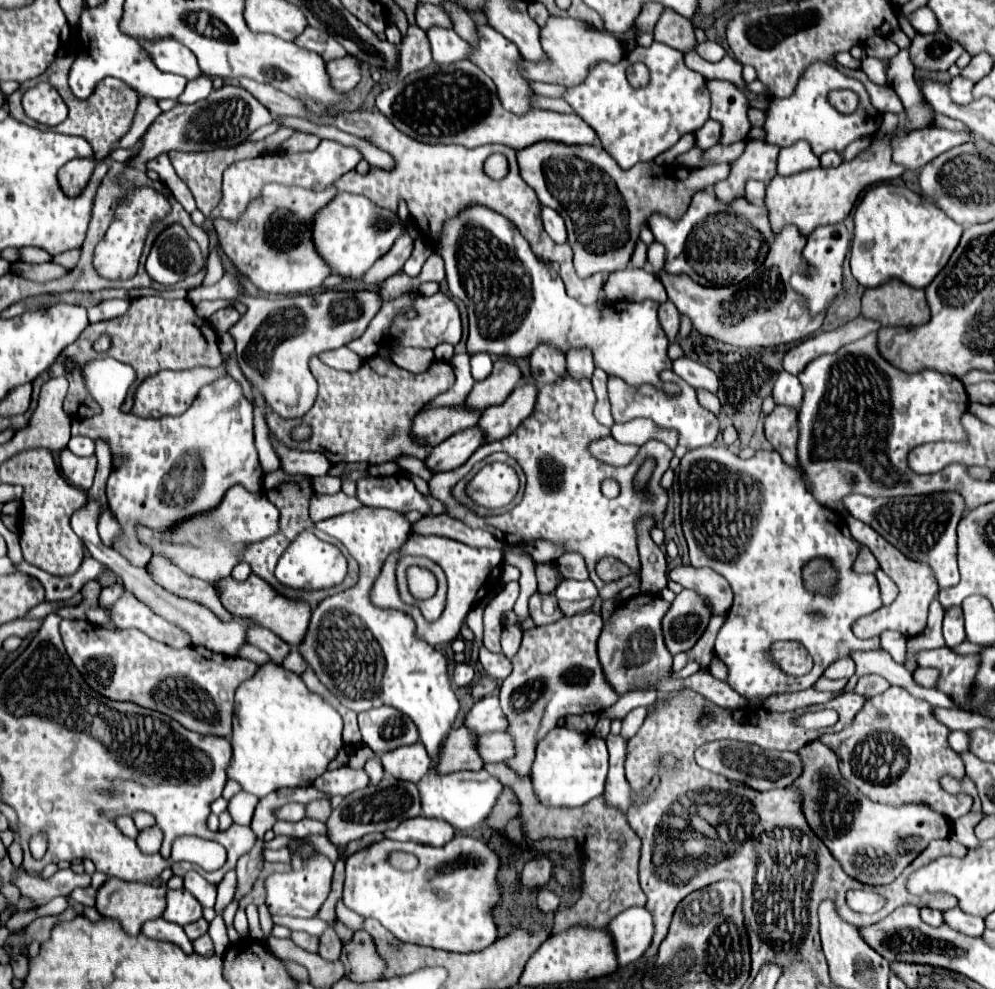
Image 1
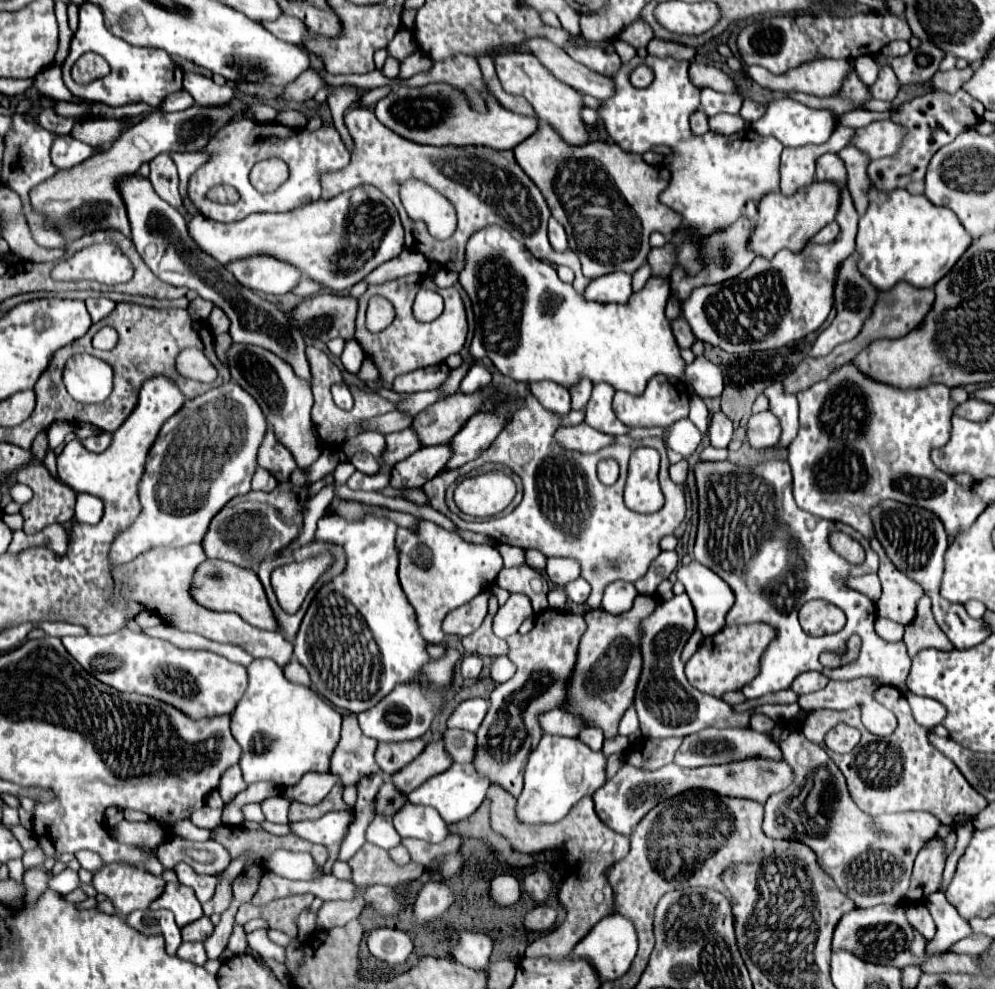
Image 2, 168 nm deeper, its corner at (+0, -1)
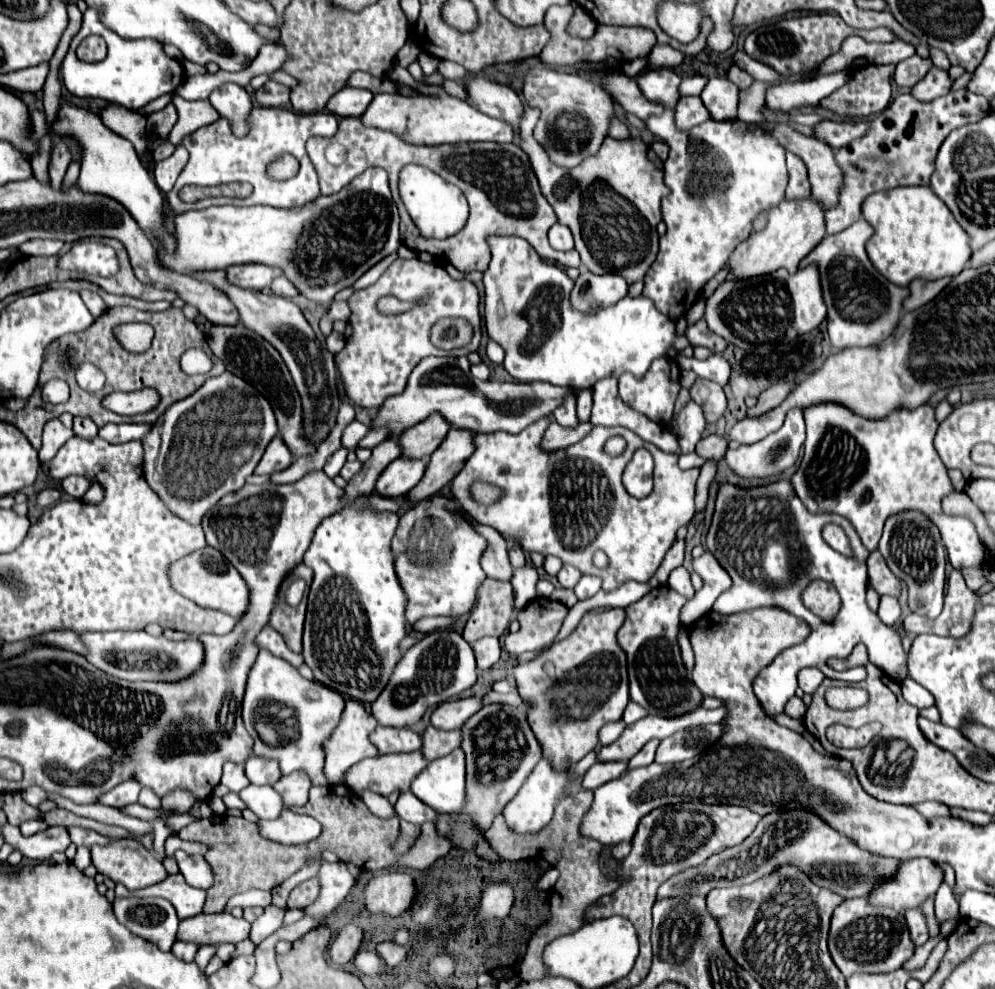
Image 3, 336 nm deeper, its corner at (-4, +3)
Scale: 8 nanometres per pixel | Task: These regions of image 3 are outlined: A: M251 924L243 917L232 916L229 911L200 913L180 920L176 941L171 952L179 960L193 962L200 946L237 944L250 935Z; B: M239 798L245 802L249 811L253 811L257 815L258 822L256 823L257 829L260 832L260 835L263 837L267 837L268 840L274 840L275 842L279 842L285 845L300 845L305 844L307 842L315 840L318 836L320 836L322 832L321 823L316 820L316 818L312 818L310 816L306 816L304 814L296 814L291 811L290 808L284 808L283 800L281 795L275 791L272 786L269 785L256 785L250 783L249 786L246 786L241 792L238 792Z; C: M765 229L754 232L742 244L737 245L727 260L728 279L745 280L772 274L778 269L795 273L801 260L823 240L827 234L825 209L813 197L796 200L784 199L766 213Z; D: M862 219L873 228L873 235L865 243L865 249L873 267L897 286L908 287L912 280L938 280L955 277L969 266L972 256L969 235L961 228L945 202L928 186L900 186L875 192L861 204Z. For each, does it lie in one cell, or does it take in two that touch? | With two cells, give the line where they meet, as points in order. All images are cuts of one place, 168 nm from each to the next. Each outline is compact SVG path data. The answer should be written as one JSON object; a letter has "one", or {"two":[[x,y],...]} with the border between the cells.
{"A":{"two":[[176,940],[191,941],[199,947]]},"B":{"two":[[284,809],[275,819],[259,819]]},"C":"one","D":"one"}

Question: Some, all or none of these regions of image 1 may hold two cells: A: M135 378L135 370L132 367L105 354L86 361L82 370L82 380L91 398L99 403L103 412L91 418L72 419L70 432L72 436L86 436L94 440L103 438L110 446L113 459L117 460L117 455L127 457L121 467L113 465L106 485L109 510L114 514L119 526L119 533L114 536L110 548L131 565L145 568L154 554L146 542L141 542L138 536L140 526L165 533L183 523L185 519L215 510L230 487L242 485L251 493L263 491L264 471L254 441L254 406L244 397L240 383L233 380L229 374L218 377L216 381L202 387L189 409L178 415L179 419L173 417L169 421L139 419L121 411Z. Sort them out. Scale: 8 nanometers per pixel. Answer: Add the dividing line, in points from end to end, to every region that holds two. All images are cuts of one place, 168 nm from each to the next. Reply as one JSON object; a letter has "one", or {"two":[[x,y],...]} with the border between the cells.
{"A":"one"}

